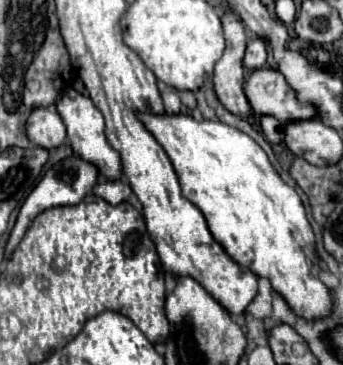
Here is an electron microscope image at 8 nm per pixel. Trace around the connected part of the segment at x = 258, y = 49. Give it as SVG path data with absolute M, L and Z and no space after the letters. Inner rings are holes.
M254 38L248 42L248 48L246 48L246 56L244 56L244 68L248 70L258 70L266 64L266 44L260 40L260 38Z

